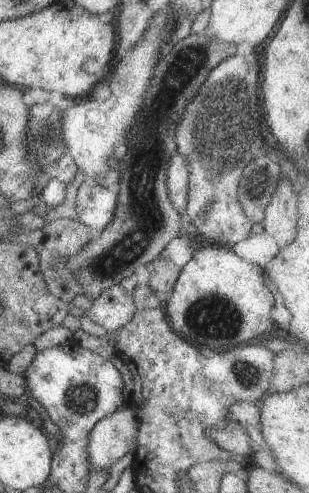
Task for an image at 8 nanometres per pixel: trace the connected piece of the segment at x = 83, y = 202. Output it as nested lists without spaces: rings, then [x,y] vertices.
[[[84,182],[76,200],[78,220],[90,228],[103,231],[114,216],[118,197],[108,187]]]

